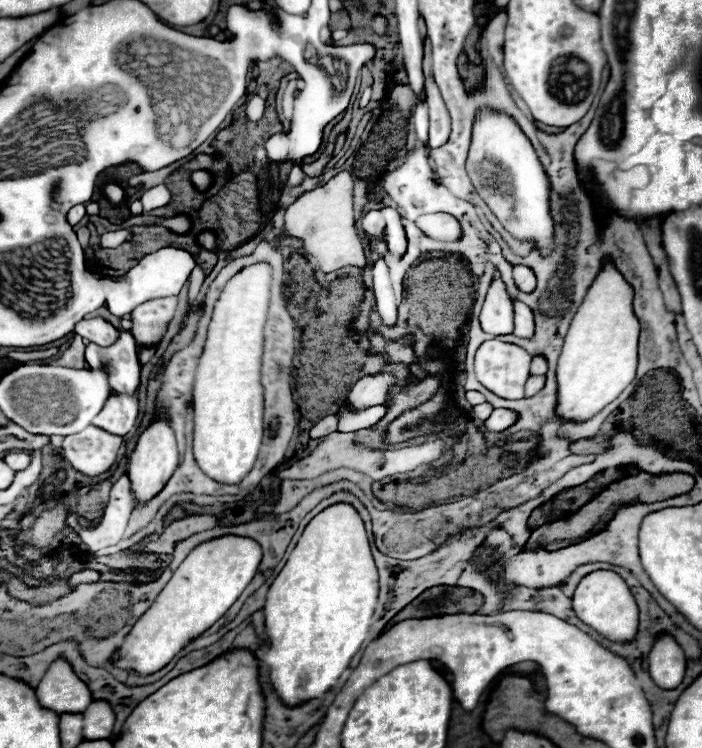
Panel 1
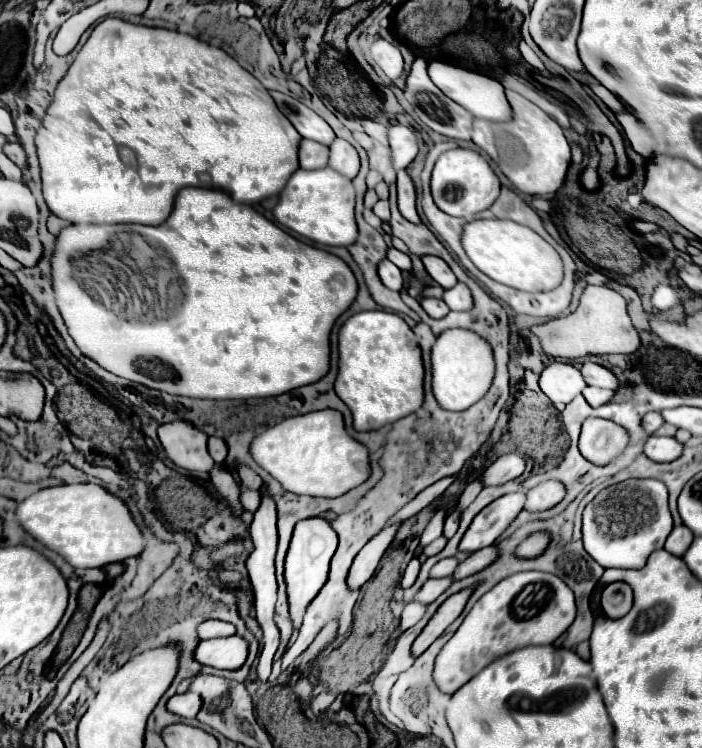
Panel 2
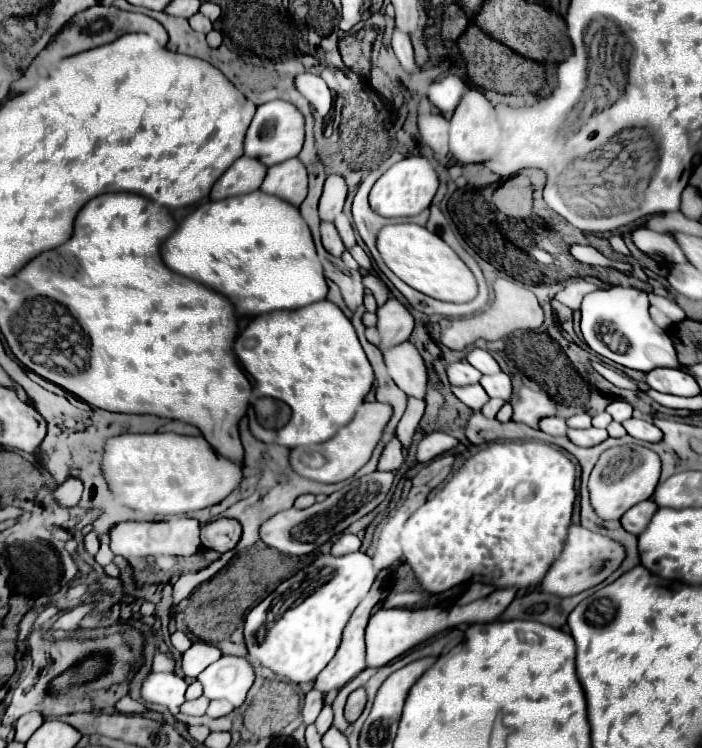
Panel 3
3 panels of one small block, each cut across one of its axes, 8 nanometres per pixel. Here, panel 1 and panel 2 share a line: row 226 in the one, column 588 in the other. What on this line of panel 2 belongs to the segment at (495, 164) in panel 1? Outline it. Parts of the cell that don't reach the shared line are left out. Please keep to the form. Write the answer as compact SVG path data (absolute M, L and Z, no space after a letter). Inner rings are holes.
M624 480L602 490L584 510L582 520L584 548L604 568L642 568L654 550L660 550L672 532L672 516L668 510L668 488L658 480Z

